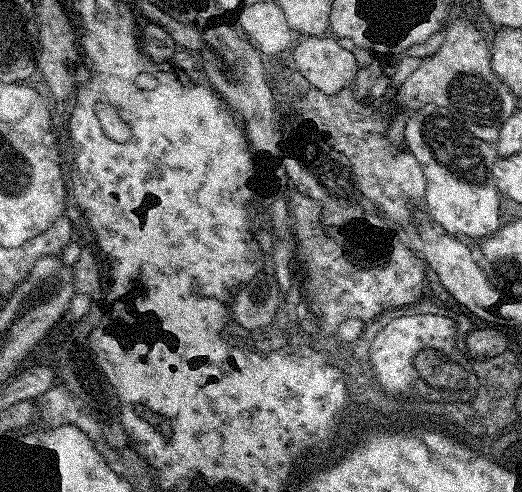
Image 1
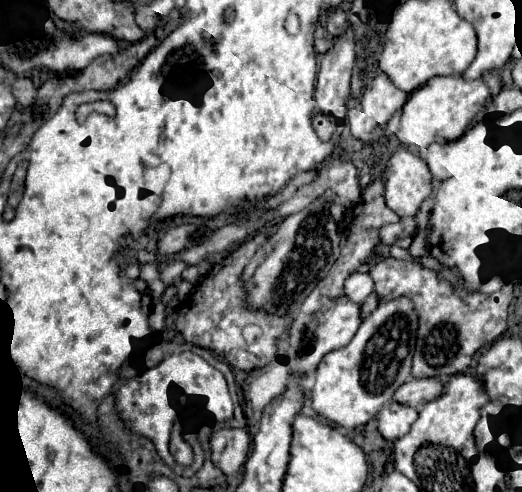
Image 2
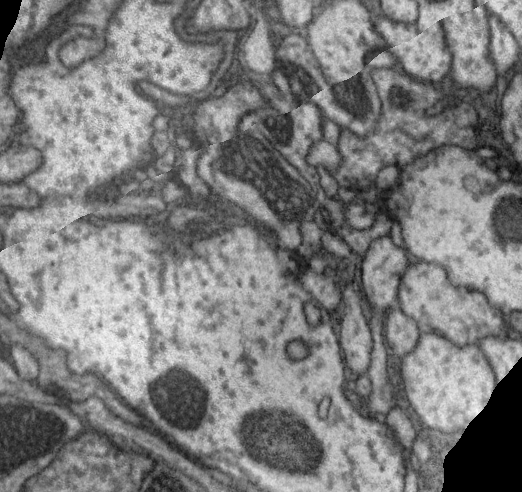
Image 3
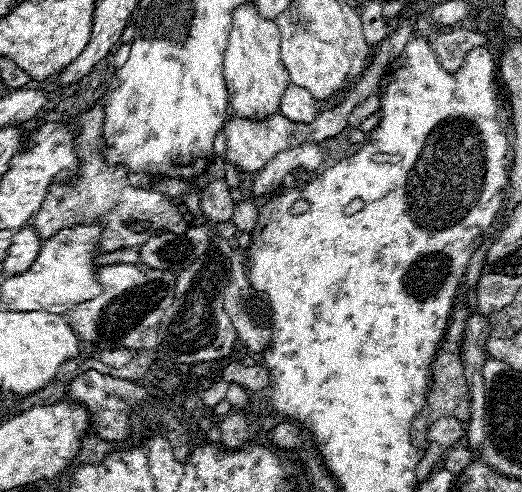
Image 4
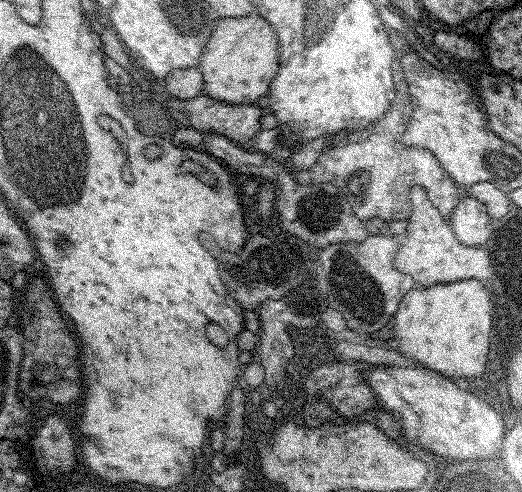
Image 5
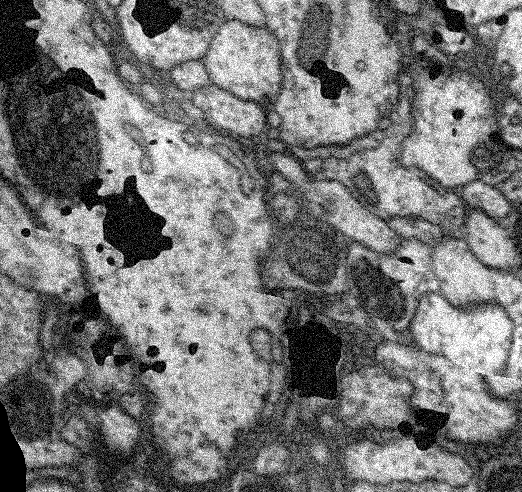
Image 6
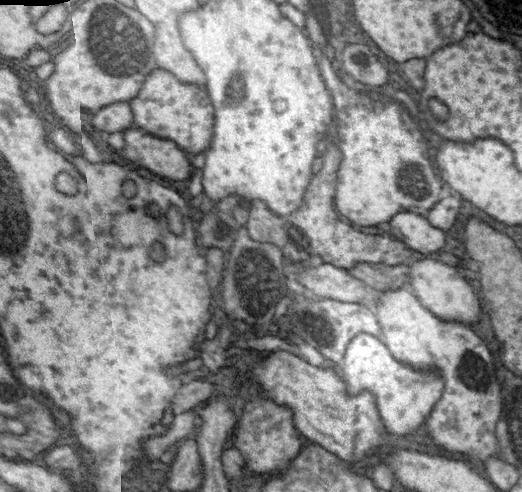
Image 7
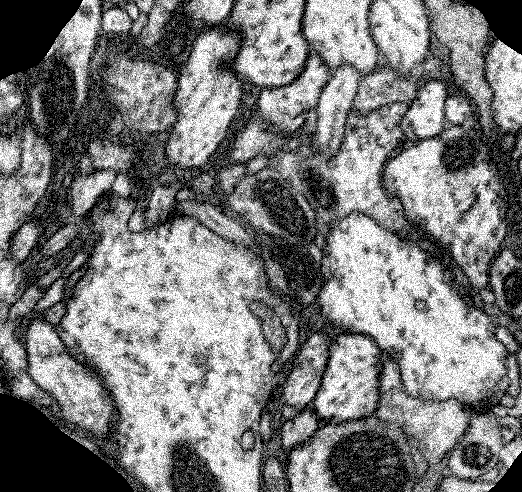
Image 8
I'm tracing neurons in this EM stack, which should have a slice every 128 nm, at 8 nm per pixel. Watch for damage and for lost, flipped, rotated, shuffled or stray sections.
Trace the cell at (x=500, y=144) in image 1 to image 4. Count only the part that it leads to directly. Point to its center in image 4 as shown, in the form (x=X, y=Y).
(x=19, y=257)

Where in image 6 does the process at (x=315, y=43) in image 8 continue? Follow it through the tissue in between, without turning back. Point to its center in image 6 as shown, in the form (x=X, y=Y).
(x=465, y=282)

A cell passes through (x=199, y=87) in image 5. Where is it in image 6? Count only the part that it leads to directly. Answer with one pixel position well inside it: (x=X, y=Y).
(x=188, y=75)

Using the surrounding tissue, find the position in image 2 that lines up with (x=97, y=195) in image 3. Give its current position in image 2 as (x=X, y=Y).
(x=81, y=258)

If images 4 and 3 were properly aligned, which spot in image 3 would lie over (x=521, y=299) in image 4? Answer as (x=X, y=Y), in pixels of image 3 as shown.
(x=120, y=483)

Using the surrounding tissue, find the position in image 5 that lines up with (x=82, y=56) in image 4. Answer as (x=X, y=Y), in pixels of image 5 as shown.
(x=419, y=3)

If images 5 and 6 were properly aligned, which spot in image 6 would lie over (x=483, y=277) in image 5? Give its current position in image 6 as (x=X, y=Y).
(x=505, y=281)

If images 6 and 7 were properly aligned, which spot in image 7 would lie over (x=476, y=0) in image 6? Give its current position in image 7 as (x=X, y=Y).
(x=406, y=31)

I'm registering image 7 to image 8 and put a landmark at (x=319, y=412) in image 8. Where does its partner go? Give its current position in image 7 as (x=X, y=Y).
(x=129, y=120)

